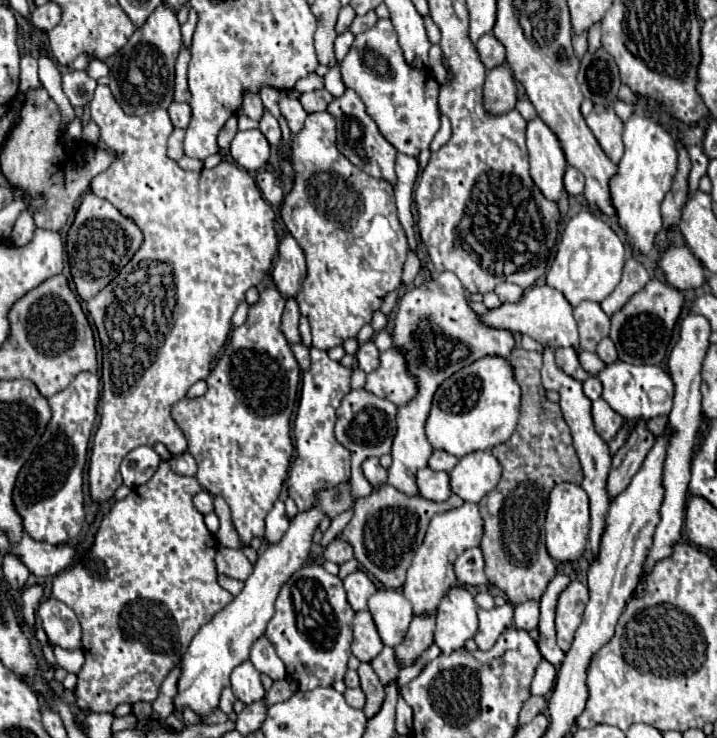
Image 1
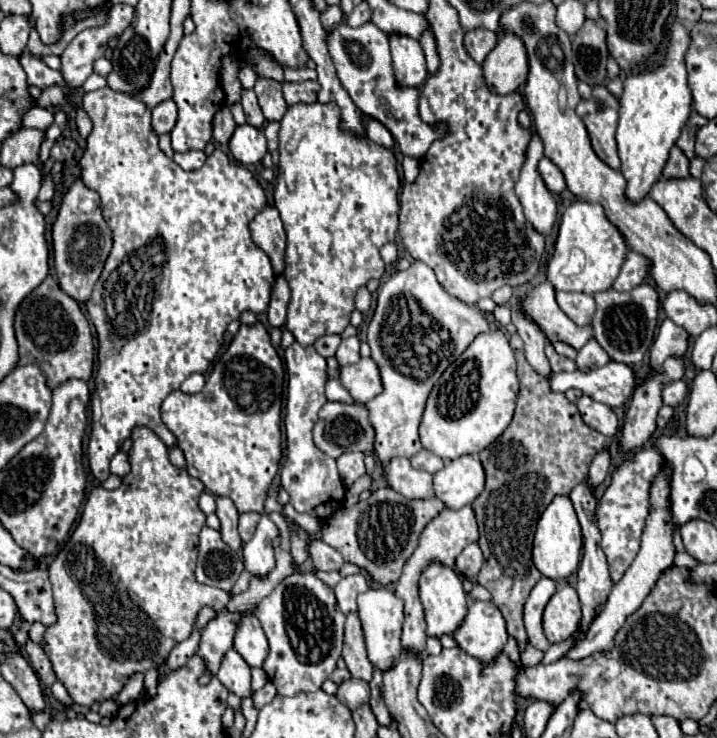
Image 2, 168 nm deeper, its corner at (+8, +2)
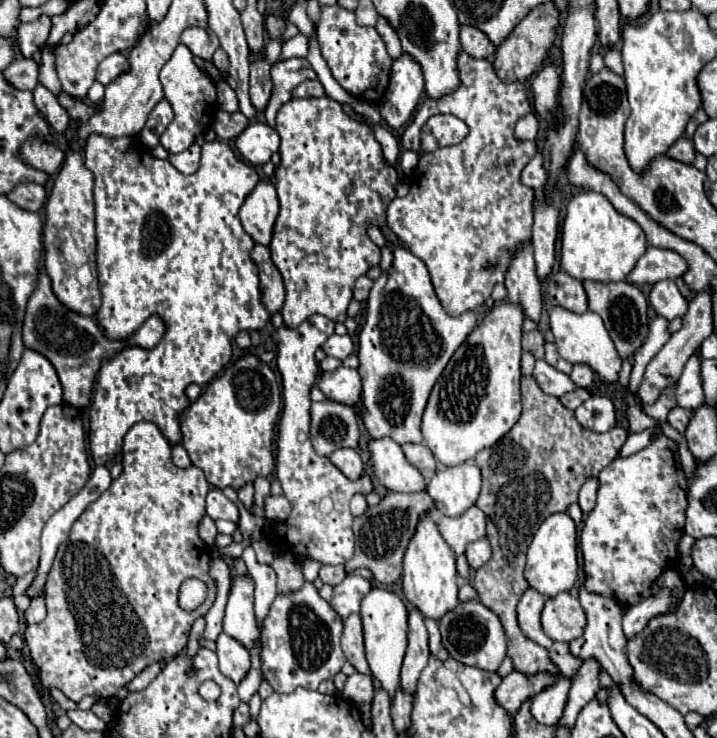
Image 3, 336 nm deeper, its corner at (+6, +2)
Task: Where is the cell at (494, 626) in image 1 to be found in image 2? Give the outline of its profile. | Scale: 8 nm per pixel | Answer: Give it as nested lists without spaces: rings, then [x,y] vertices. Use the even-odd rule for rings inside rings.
[[[472,601],[464,623],[456,629],[458,647],[480,661],[492,661],[504,647],[506,623],[492,601]]]

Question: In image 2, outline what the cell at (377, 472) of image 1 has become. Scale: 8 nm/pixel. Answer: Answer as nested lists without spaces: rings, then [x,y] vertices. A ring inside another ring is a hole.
[[[344,453],[336,459],[336,463],[338,463],[338,471],[340,471],[344,485],[352,485],[358,477],[366,473],[364,453]]]

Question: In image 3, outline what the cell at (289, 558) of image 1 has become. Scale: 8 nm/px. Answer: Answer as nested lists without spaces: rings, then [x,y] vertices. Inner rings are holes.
[[[206,681],[199,688],[199,694],[204,699],[216,699],[220,693],[220,687],[213,681]]]

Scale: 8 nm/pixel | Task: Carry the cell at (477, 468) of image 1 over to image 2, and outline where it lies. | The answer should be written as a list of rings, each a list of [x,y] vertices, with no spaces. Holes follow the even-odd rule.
[[[462,455],[452,459],[434,473],[436,497],[450,509],[470,505],[484,489],[484,467],[476,455]]]

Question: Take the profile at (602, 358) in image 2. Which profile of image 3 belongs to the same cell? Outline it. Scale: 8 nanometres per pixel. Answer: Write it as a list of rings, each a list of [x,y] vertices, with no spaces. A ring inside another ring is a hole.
[[[574,365],[570,379],[576,383],[576,387],[590,387],[594,383],[594,373],[588,365]]]

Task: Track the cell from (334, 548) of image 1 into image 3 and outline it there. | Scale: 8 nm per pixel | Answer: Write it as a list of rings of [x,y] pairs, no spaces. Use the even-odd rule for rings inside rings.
[[[324,565],[320,567],[318,577],[322,579],[322,583],[328,583],[334,587],[346,577],[346,571],[344,571],[344,565]]]

